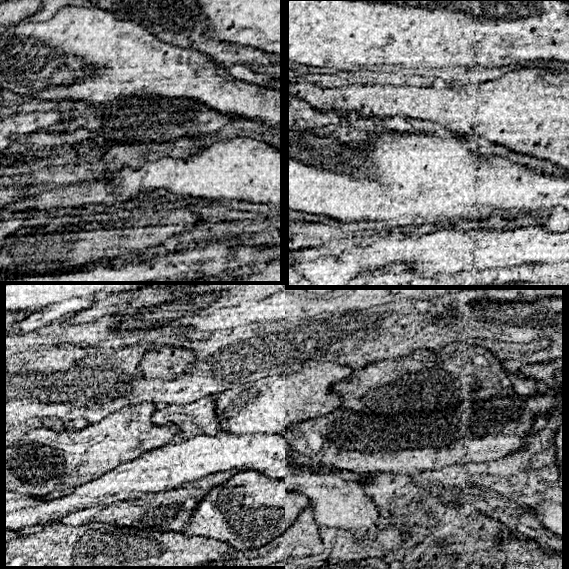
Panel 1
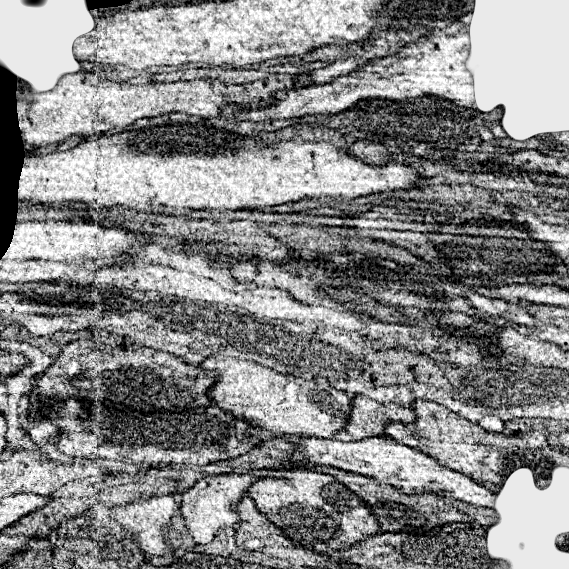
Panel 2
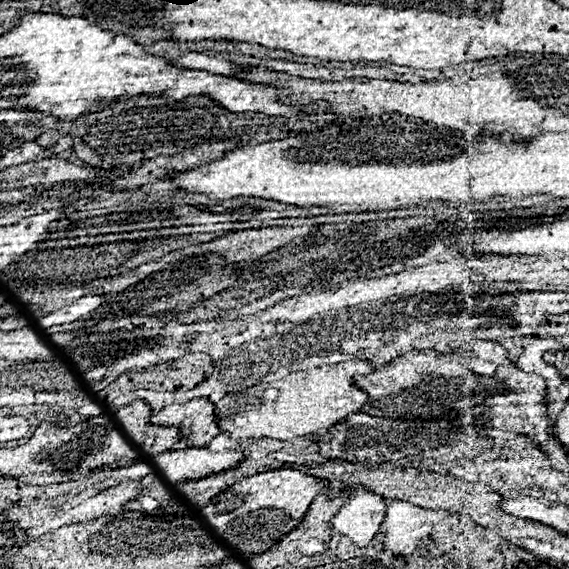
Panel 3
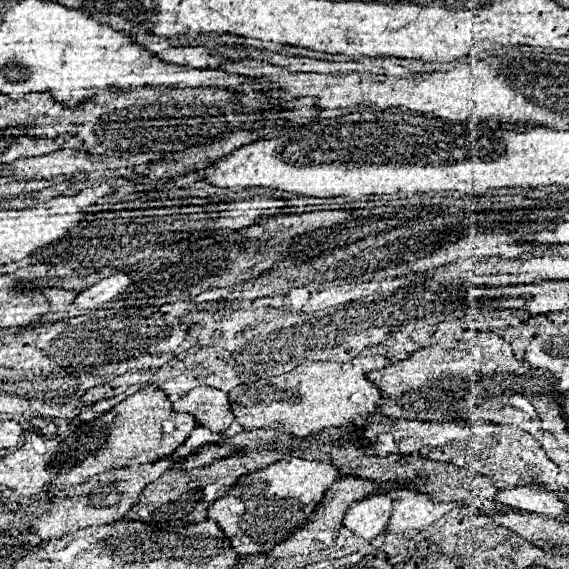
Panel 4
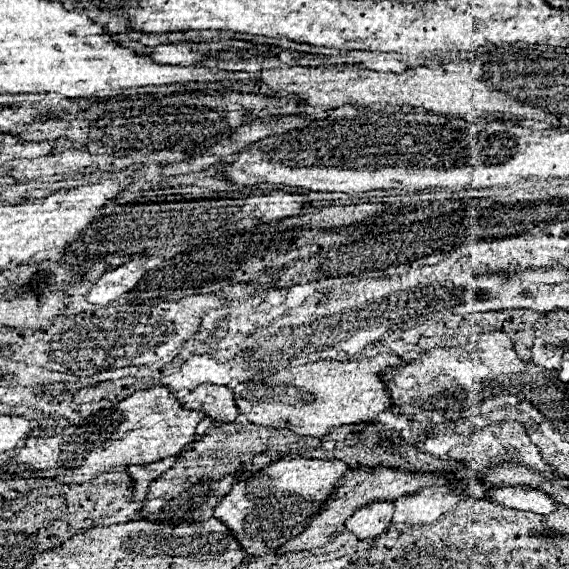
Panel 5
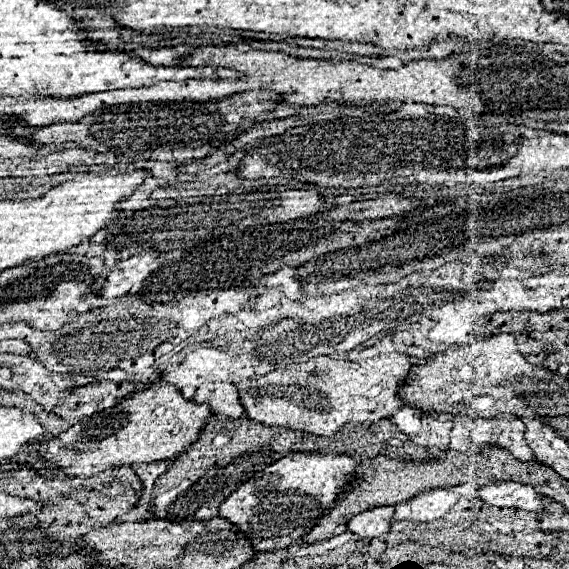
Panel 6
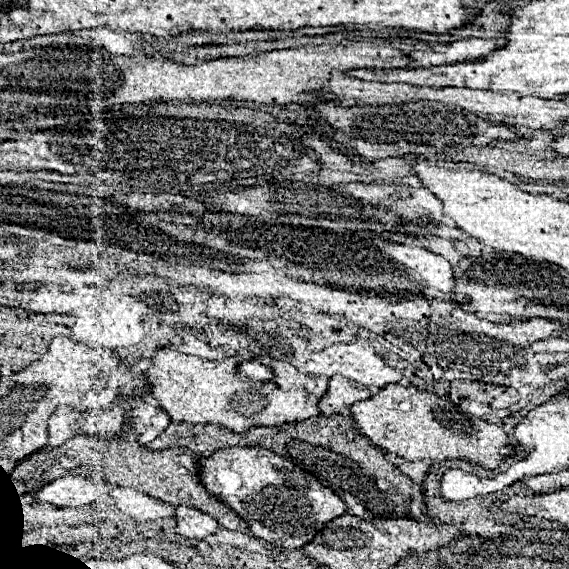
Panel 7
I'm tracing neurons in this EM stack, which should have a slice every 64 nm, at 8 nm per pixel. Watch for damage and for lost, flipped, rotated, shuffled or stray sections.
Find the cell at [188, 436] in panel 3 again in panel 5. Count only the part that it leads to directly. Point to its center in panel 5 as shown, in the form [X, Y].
[217, 402]

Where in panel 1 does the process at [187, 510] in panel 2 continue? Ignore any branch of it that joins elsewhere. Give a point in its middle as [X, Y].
[338, 504]

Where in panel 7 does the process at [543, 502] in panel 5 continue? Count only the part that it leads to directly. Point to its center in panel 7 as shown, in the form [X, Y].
[80, 491]

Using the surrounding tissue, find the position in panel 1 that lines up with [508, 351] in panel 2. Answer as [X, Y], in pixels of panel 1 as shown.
[65, 347]

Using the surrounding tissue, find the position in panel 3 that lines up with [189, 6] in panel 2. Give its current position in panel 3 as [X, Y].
[377, 8]

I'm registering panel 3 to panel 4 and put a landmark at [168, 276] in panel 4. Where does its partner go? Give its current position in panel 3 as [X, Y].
[160, 283]

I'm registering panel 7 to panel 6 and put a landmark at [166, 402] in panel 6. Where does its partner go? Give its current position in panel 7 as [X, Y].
[402, 402]

